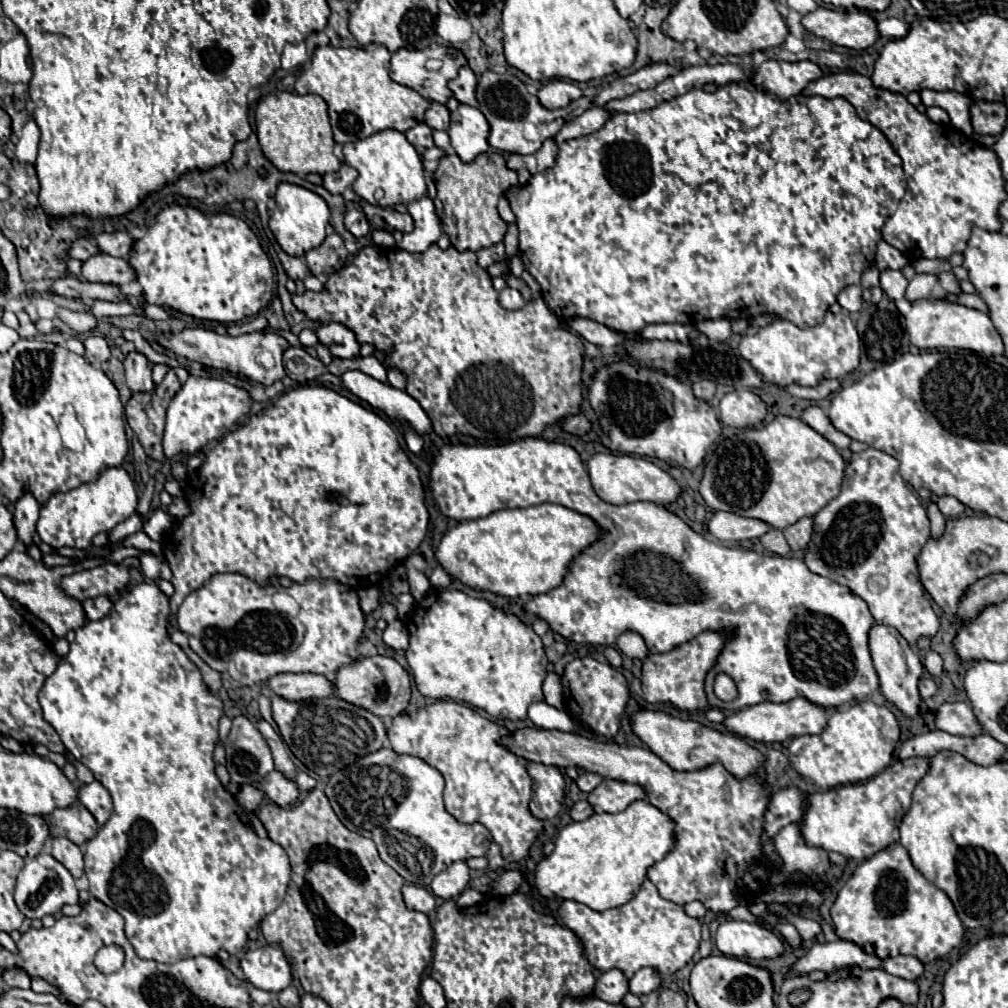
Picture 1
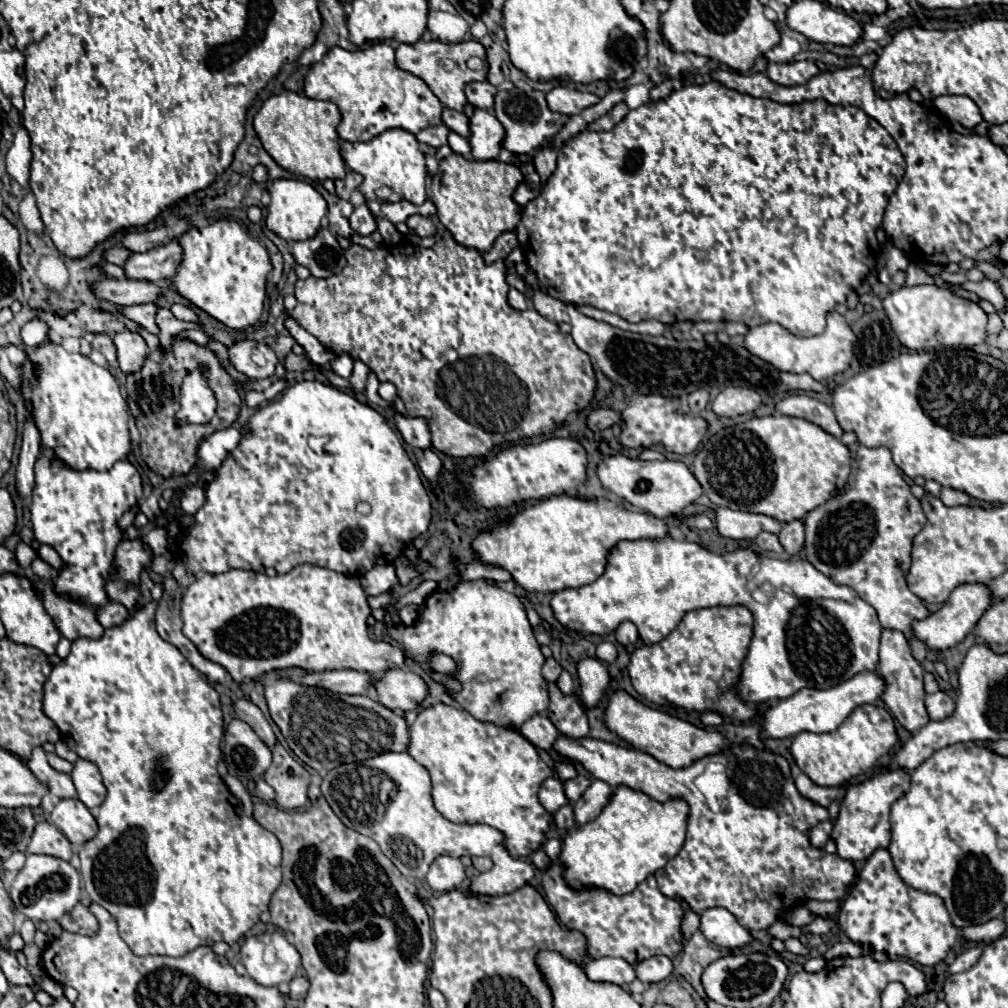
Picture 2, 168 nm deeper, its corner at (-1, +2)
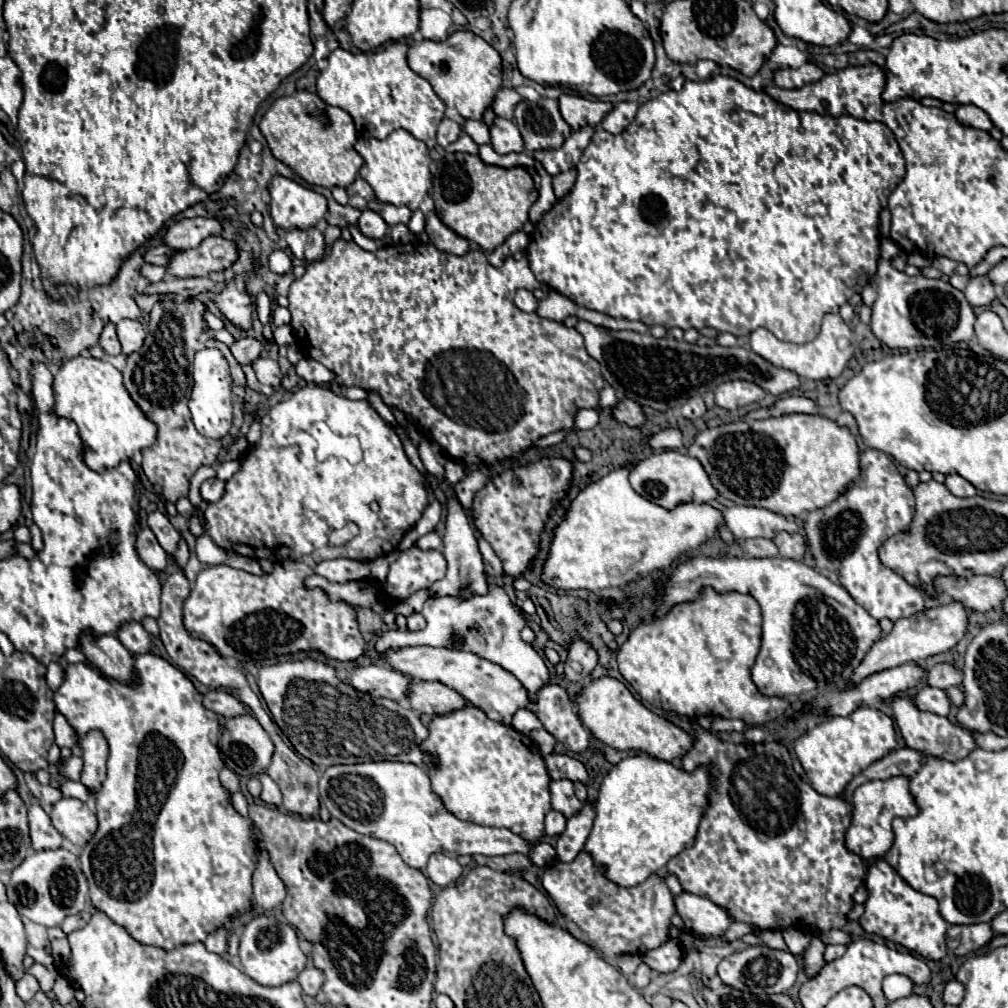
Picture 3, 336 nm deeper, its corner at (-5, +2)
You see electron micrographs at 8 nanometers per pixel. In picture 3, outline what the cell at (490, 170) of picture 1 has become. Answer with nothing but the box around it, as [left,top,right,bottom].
[432,154,538,252]

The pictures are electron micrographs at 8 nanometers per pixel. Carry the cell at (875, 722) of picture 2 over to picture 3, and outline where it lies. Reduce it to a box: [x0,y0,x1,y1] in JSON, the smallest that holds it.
[796,708,896,796]

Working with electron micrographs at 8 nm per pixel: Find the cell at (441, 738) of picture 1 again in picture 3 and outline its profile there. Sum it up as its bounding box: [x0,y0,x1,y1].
[422,704,552,842]

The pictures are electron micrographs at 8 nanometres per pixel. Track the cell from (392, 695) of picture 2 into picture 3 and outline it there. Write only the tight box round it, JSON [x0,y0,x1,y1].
[406,680,466,714]

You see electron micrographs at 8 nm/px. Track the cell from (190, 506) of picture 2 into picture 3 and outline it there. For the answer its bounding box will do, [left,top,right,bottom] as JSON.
[200,478,224,502]

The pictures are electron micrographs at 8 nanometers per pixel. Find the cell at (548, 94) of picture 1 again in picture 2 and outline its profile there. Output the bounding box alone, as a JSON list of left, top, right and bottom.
[546,88,600,116]

